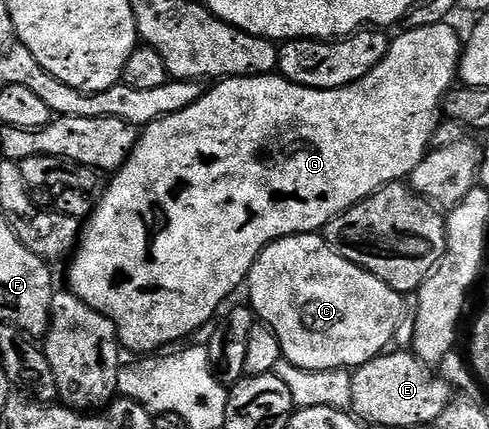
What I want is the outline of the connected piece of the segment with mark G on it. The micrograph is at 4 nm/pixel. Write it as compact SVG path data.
M447 23L436 27L407 28L406 33L391 40L390 49L382 62L372 67L372 71L368 71L364 79L339 89L309 89L306 85L297 85L281 75L228 77L219 80L215 89L207 88L201 99L192 103L192 107L184 107L184 111L176 111L176 115L162 117L145 126L139 132L138 142L134 144L126 162L109 178L110 186L107 189L105 186L104 192L97 198L94 211L81 230L78 248L68 261L69 292L84 299L88 307L103 313L114 325L121 348L131 349L134 355L154 355L167 347L185 342L186 336L189 338L202 325L213 322L219 310L227 304L225 301L241 285L243 288L256 259L273 241L325 230L329 221L360 204L365 197L371 197L379 189L409 178L411 171L426 158L432 148L434 132L444 117L442 103L446 94L455 88L458 65L462 62L464 41L461 36L458 38L458 33L452 26L453 24Z

